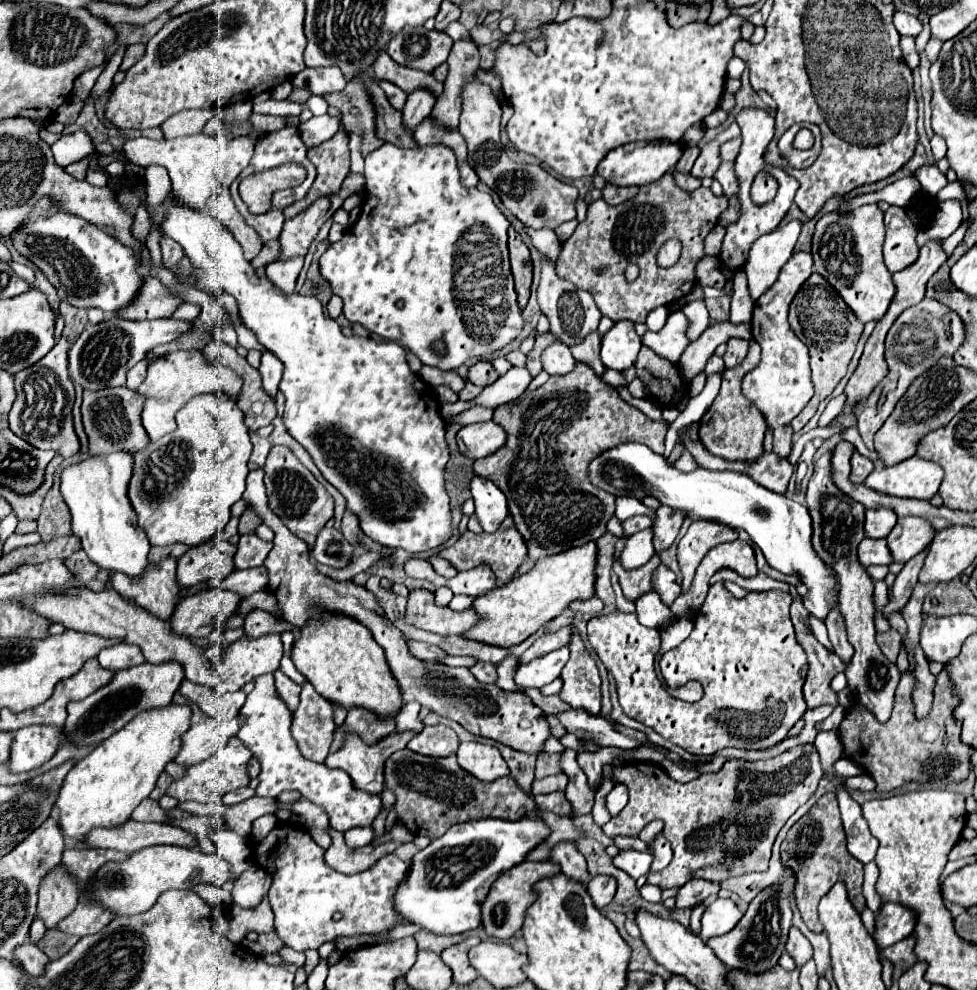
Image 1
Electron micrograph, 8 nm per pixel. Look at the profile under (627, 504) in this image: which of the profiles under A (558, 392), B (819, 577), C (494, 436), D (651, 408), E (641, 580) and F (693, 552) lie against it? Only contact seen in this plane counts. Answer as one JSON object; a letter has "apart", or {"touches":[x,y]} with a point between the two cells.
{"A":{"touches":[614,504]},"B":{"touches":[629,496]},"C":"apart","D":"apart","E":"apart","F":"apart"}

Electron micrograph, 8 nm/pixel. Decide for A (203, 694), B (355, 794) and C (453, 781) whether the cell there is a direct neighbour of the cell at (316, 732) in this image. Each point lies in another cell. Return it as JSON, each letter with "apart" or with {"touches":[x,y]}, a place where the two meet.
{"A":"apart","B":{"touches":[297,744]},"C":"apart"}

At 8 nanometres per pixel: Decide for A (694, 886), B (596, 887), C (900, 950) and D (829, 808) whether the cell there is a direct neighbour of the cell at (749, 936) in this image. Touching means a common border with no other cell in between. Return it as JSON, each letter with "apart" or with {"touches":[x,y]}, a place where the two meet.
{"A":"apart","B":"apart","C":"apart","D":{"touches":[794,877]}}

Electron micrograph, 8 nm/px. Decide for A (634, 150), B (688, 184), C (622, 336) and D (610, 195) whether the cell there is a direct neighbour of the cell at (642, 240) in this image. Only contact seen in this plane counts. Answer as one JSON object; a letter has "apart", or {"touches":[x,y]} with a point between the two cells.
{"A":{"touches":[655,180]},"B":{"touches":[679,186]},"C":{"touches":[626,319]},"D":{"touches":[622,202]}}

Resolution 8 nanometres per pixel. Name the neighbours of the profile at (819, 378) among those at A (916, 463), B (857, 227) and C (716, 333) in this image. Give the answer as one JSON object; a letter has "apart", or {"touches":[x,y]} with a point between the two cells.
{"A":"apart","B":{"touches":[841,296]},"C":"apart"}

